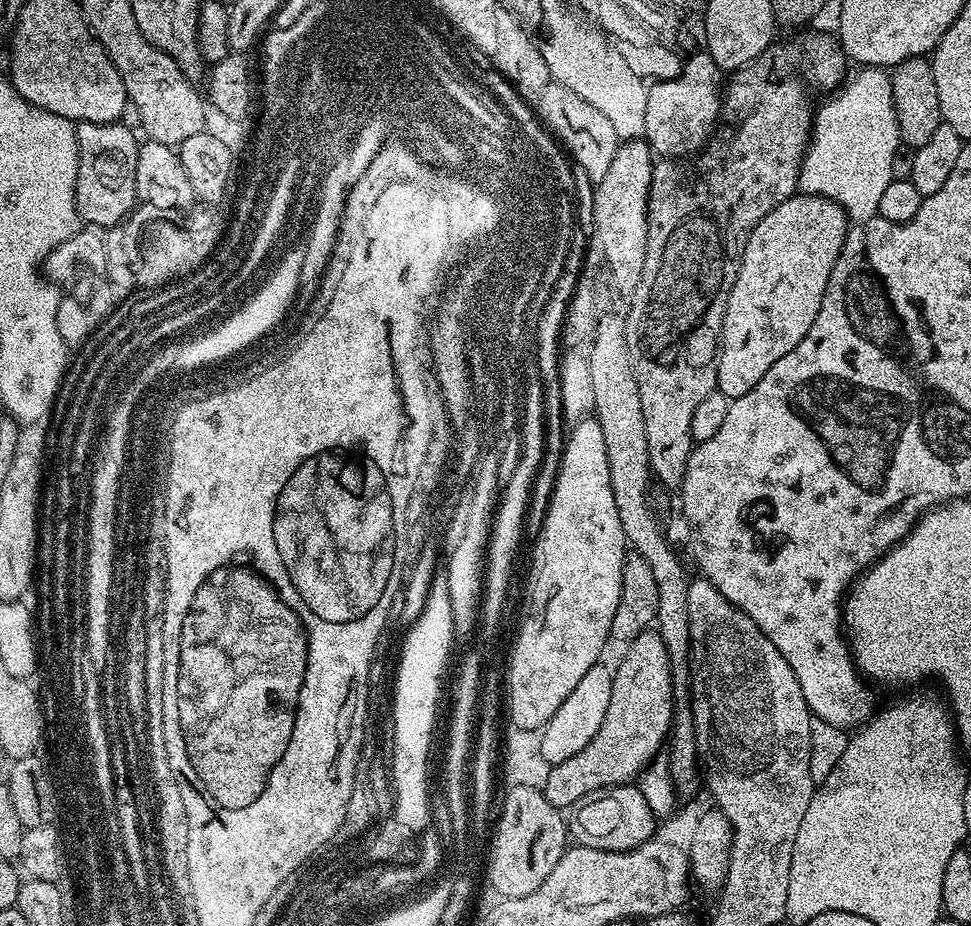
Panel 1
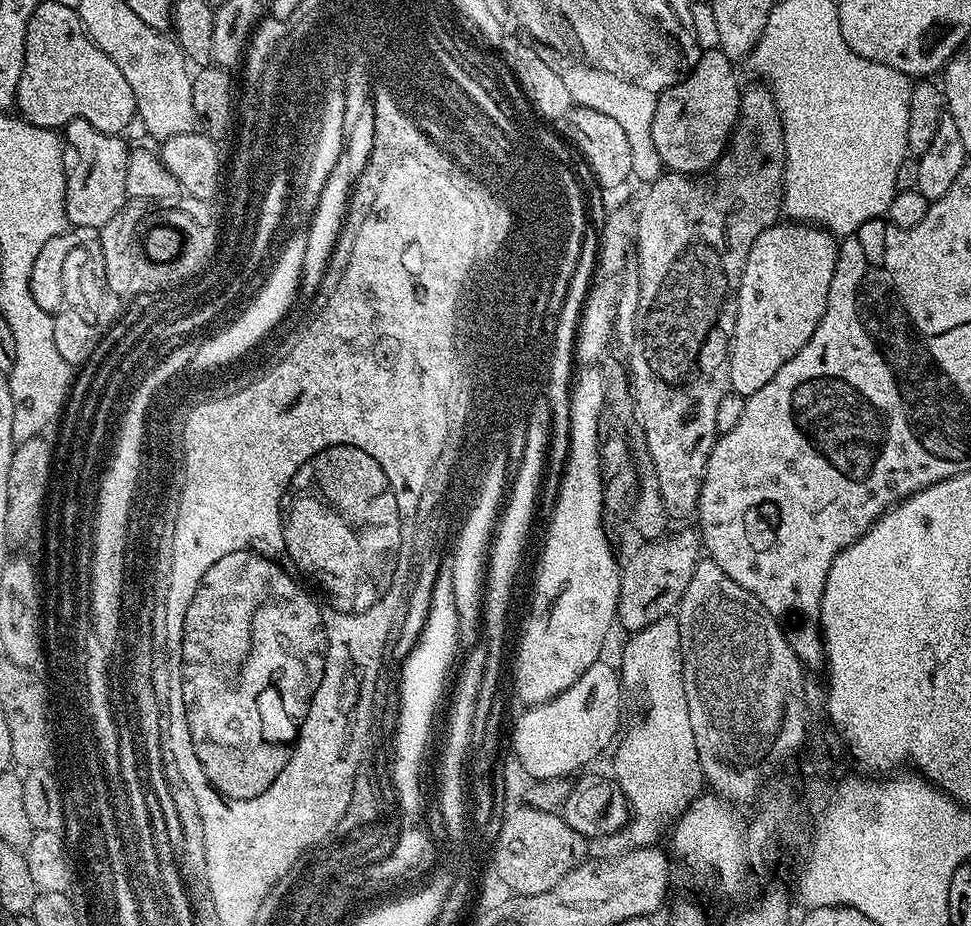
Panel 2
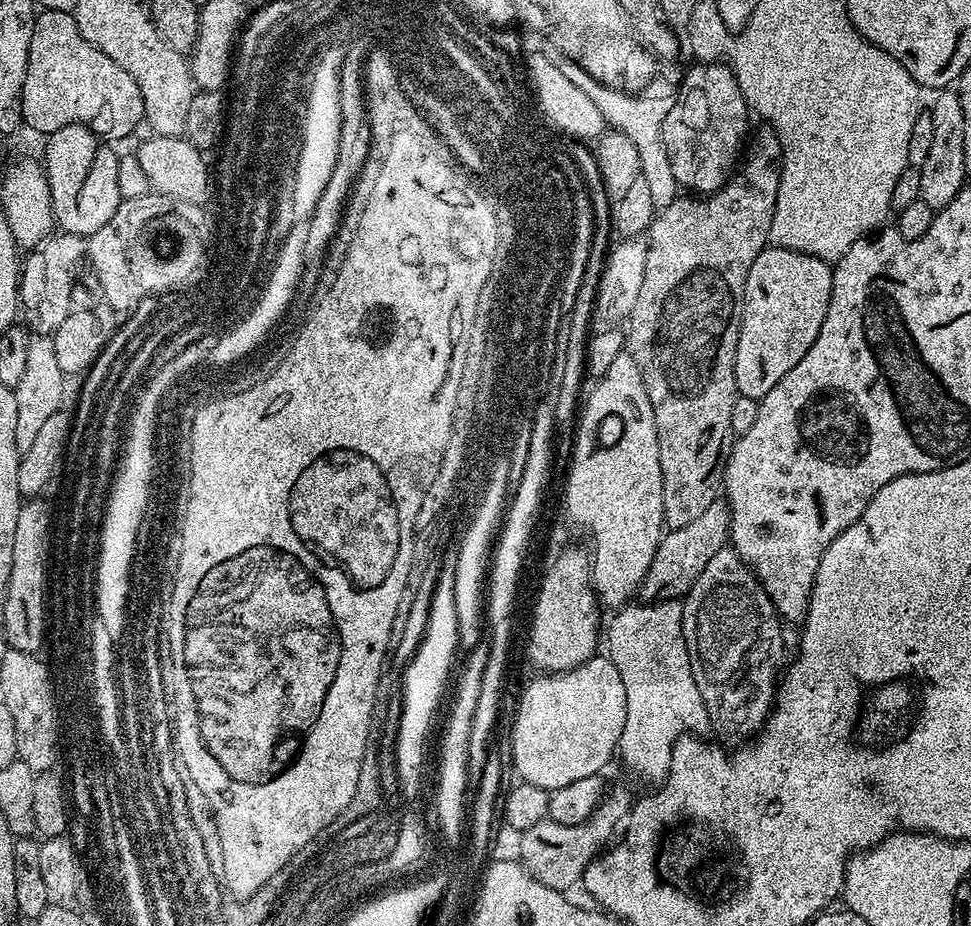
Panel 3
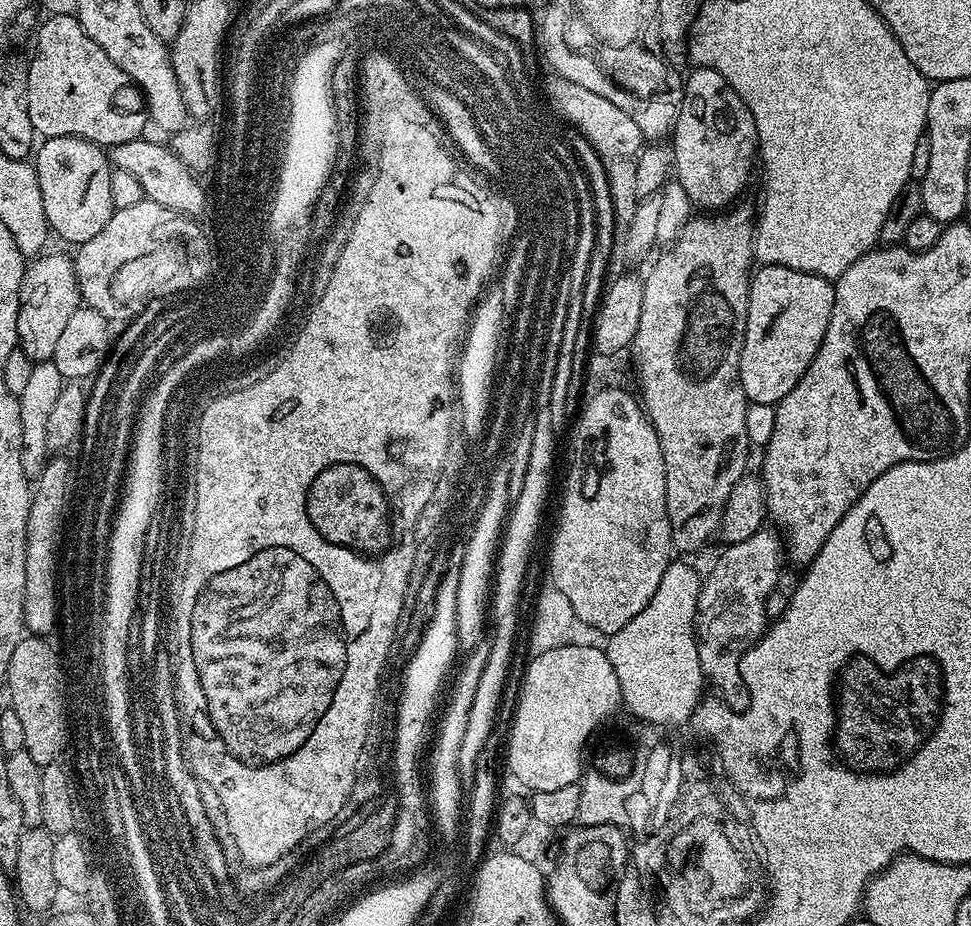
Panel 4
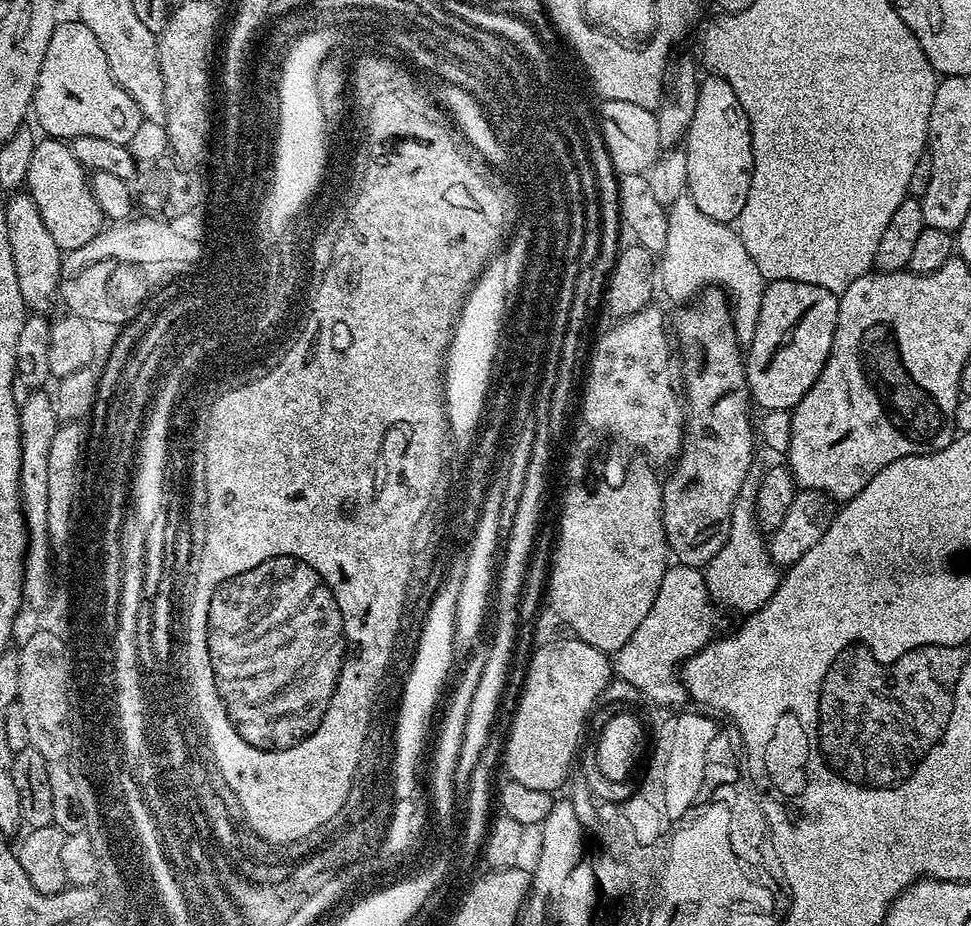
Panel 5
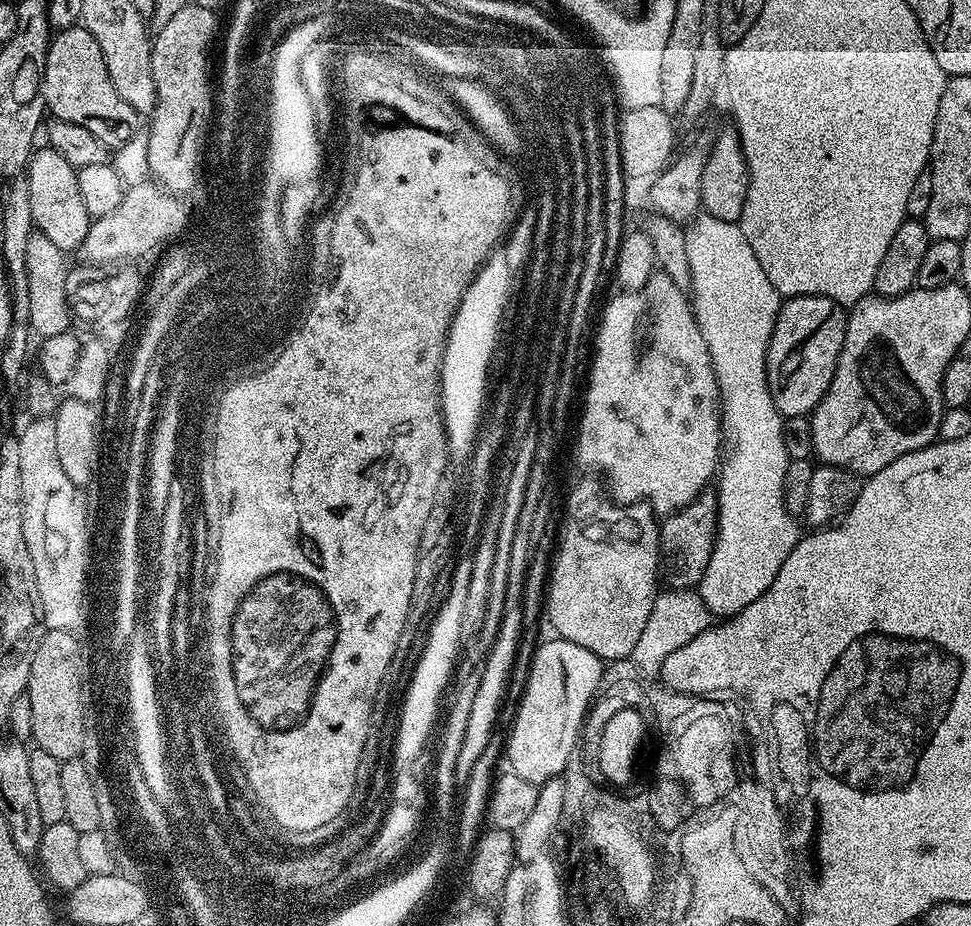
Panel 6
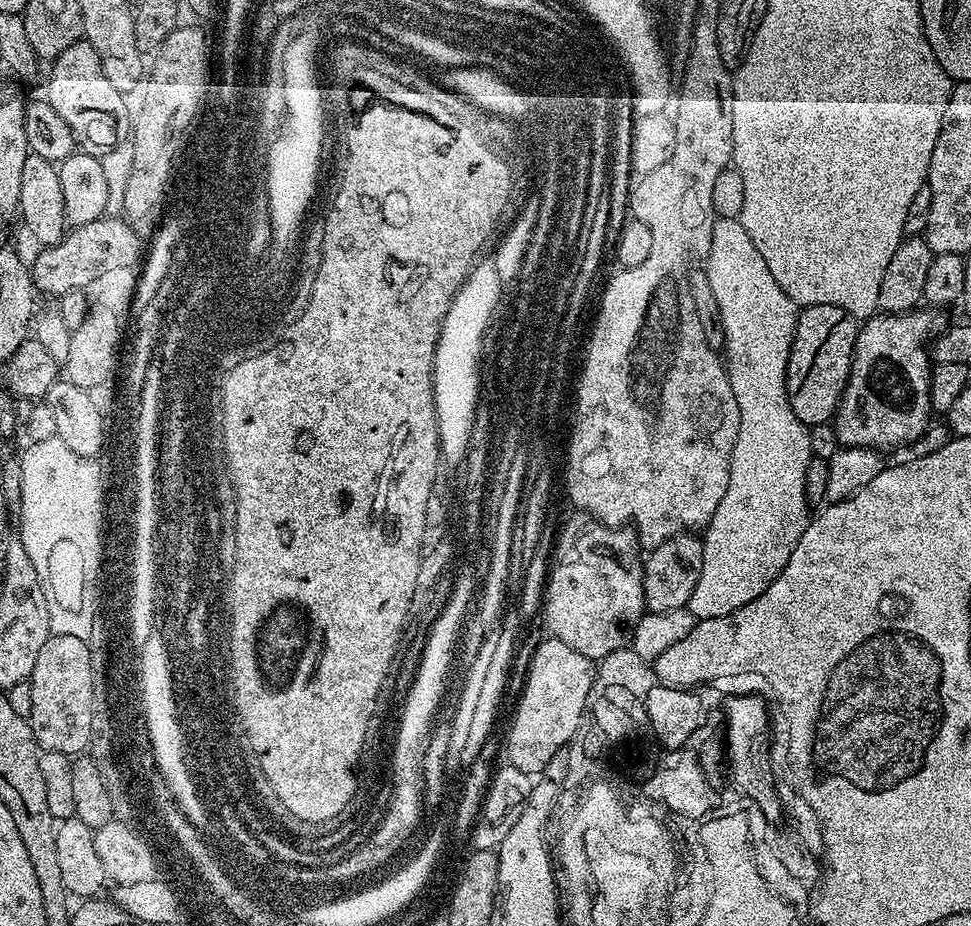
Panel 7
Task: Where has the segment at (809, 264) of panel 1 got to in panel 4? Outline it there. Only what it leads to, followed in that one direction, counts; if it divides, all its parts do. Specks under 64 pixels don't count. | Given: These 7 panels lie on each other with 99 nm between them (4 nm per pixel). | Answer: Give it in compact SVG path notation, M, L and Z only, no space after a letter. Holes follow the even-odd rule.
M765 264L753 271L748 285L746 334L740 359L742 390L751 403L777 405L782 398L786 398L786 394L790 394L790 390L794 390L802 374L806 374L810 362L814 362L818 346L822 346L826 326L830 326L830 310L834 310L833 281L773 264Z

